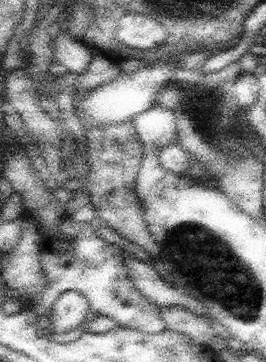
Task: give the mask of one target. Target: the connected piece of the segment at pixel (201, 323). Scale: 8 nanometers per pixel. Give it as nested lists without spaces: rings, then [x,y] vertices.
[[[181,305],[161,308],[161,317],[167,330],[186,333],[199,345],[209,346],[216,336],[211,318],[197,315]]]

